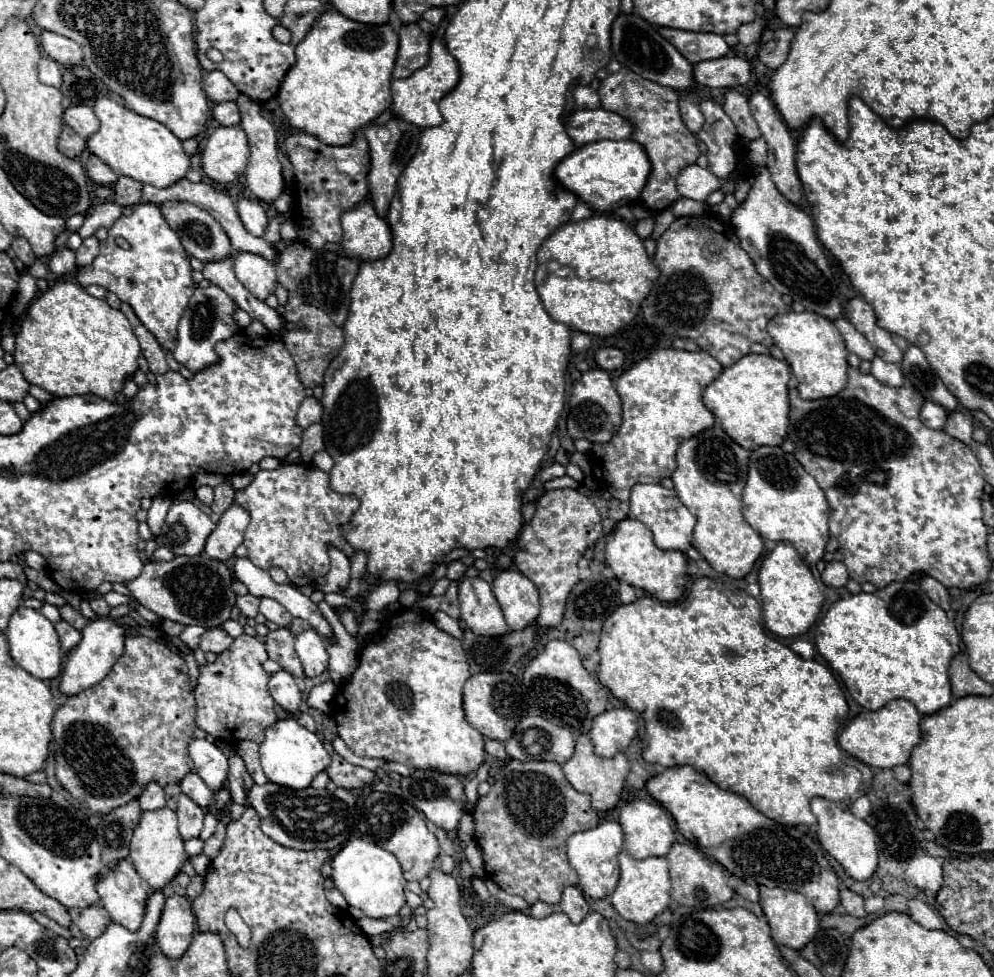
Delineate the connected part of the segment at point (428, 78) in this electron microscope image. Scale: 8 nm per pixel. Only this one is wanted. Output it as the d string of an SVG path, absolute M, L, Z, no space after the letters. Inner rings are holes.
M441 41L431 43L431 61L427 67L415 71L411 77L405 79L393 79L391 83L391 93L393 93L393 105L391 113L395 117L403 117L403 121L413 123L421 129L435 127L443 123L443 117L439 113L439 101L445 97L459 81L459 65L455 57L447 53L447 47Z

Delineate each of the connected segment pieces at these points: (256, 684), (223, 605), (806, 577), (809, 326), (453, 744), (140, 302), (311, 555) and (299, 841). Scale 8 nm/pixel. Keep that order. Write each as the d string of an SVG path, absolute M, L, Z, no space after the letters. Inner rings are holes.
M243 633L227 651L217 655L215 663L201 665L197 687L193 691L197 701L197 727L225 743L237 743L245 739L263 743L265 729L283 715L281 707L273 701L267 689L269 673L263 671L263 663L267 659L265 645L259 639Z
M205 555L195 557L175 557L173 561L151 561L143 567L143 573L127 583L131 597L137 599L143 607L151 609L163 619L177 621L181 625L201 625L201 627L219 627L231 617L237 593L231 589L233 573L231 569L217 559Z
M777 543L775 549L767 557L763 557L761 569L759 569L759 587L761 587L761 599L763 599L765 627L771 633L783 639L793 635L803 635L815 623L823 605L823 593L811 569L799 557L793 545Z
M789 311L783 315L775 315L769 321L767 333L771 335L773 343L783 351L785 361L789 363L793 375L799 381L797 389L803 399L833 397L847 385L849 351L837 327L825 317L819 317L817 313L811 313L811 311L803 311L803 313Z
M405 609L403 613L395 613L391 615L391 621L389 621L389 627L387 631L383 631L379 635L379 639L373 639L365 645L365 649L361 651L361 661L359 661L359 667L357 671L353 673L353 677L349 679L349 683L337 693L335 697L335 709L333 709L333 719L337 721L337 729L339 729L339 737L347 743L347 747L359 755L359 757L377 757L377 759L385 759L385 761L397 761L397 763L403 763L407 767L413 767L413 769L437 769L437 771L443 771L443 773L453 773L453 775L461 775L461 777L467 777L469 773L477 771L479 765L485 761L485 749L483 749L483 735L473 729L467 719L465 719L465 713L463 713L463 685L465 681L471 677L471 671L469 671L469 661L467 661L467 655L461 647L461 641L451 637L449 633L441 631L429 617L423 617L421 613L417 611L411 611L411 609Z
M139 203L131 215L119 217L109 229L109 237L101 241L97 259L77 269L77 281L83 287L101 285L115 293L121 301L129 303L139 321L155 335L165 351L175 349L177 325L189 303L195 283L191 279L189 253L183 249L177 233L167 225L158 205ZM123 241L129 249L123 247Z
M311 463L279 465L273 471L259 471L247 489L235 493L235 501L251 513L251 523L243 541L249 549L249 559L265 571L271 567L285 569L291 583L297 587L313 585L327 573L327 549L331 545L349 559L355 553L345 541L341 527L351 521L359 499L355 495L335 493L329 487L329 475Z
M275 783L255 785L249 795L249 805L257 809L261 817L261 829L267 837L297 851L313 851L313 849L337 849L347 843L351 825L353 825L353 811L355 811L355 797L347 789L337 789L335 793L327 789L283 789Z

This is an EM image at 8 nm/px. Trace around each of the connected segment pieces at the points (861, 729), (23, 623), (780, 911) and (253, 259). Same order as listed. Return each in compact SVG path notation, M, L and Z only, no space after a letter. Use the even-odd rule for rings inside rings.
M895 699L889 701L879 711L861 711L841 733L839 733L839 745L851 753L853 757L861 759L869 767L879 769L893 769L897 765L903 765L911 757L911 749L921 741L921 723L923 715L915 709L915 705L907 699Z
M19 607L9 619L7 639L9 639L9 649L11 649L13 661L21 669L25 669L29 675L33 675L37 679L53 679L53 677L57 677L61 673L63 649L59 645L57 631L55 631L53 623L47 617L43 617L39 611Z
M759 887L759 893L773 941L791 949L803 949L817 931L817 911L811 901L801 893L779 887Z
M237 253L235 275L257 299L267 299L277 285L275 265L255 253Z

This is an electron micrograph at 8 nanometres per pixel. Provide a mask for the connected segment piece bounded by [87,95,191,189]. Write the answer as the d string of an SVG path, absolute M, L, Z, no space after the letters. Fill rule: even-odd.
M104 95L95 99L93 111L99 117L101 127L93 137L87 139L87 147L117 175L131 177L139 183L155 185L159 189L171 187L175 181L181 181L187 175L191 167L191 157L183 151L181 139L177 139L163 123L137 115L135 111Z

